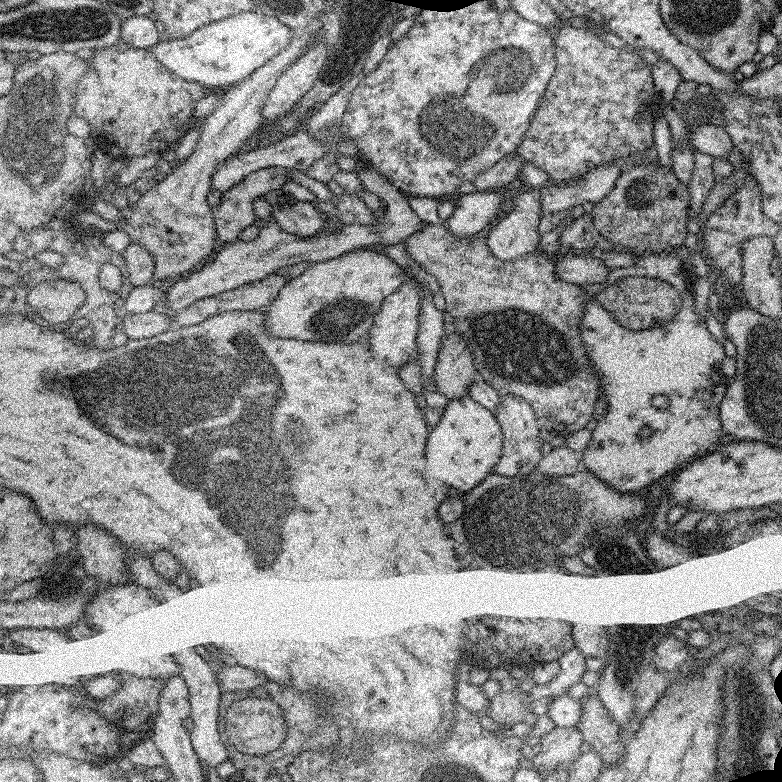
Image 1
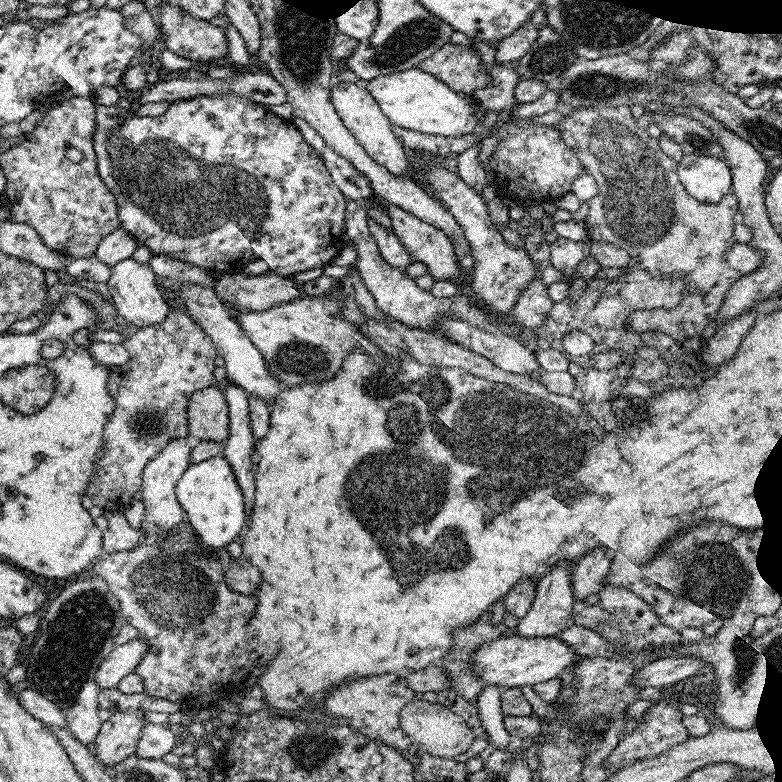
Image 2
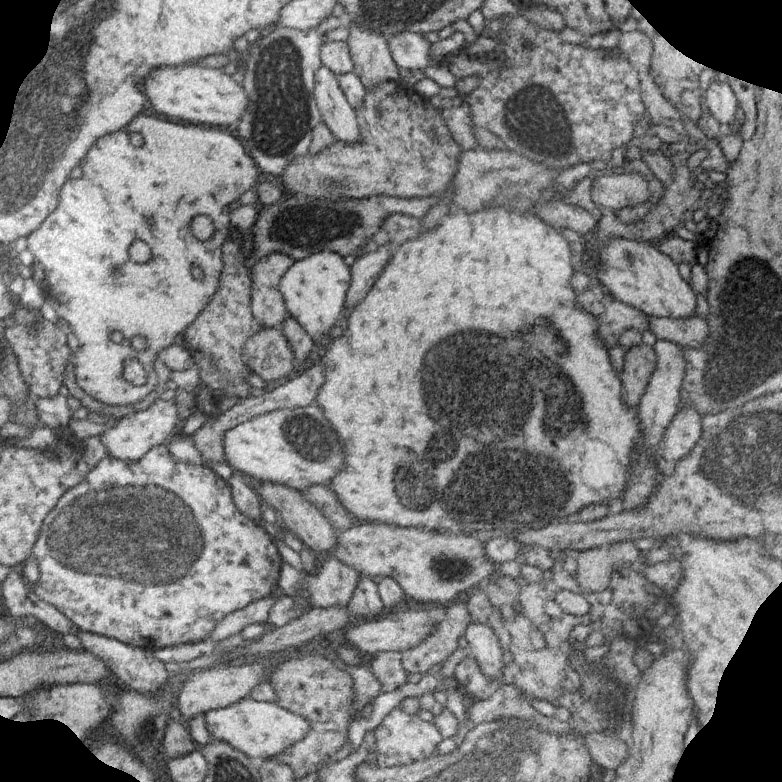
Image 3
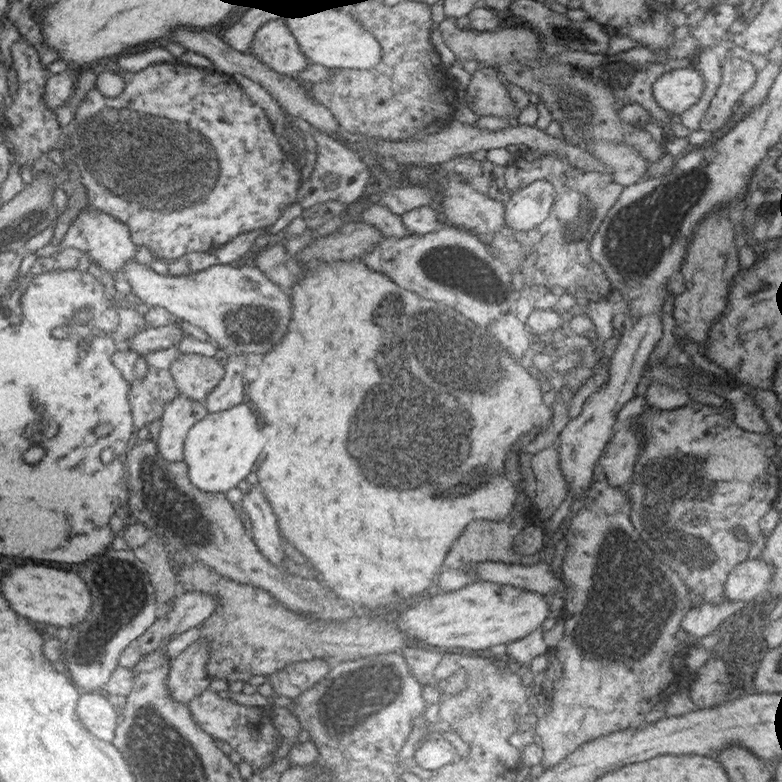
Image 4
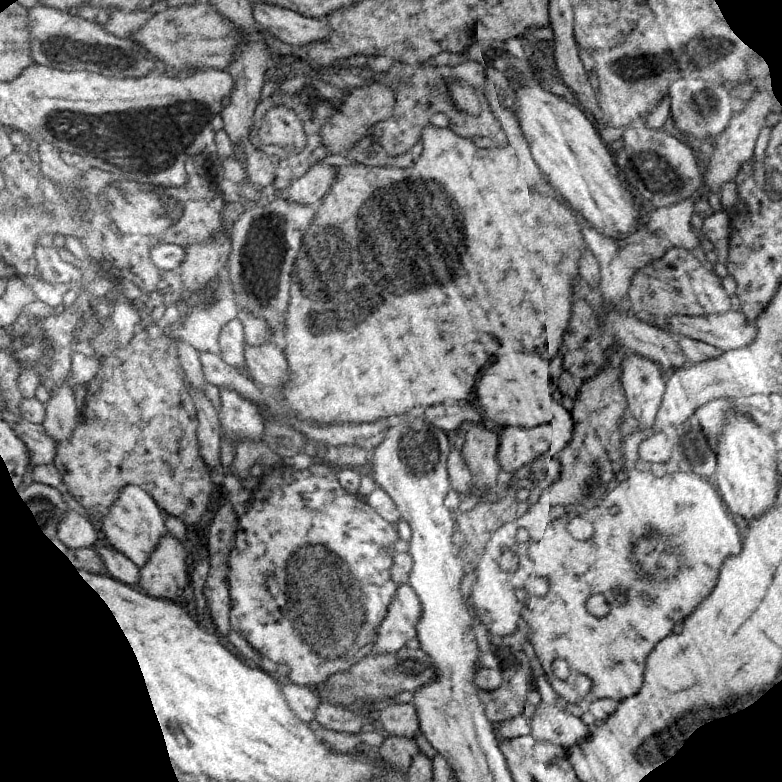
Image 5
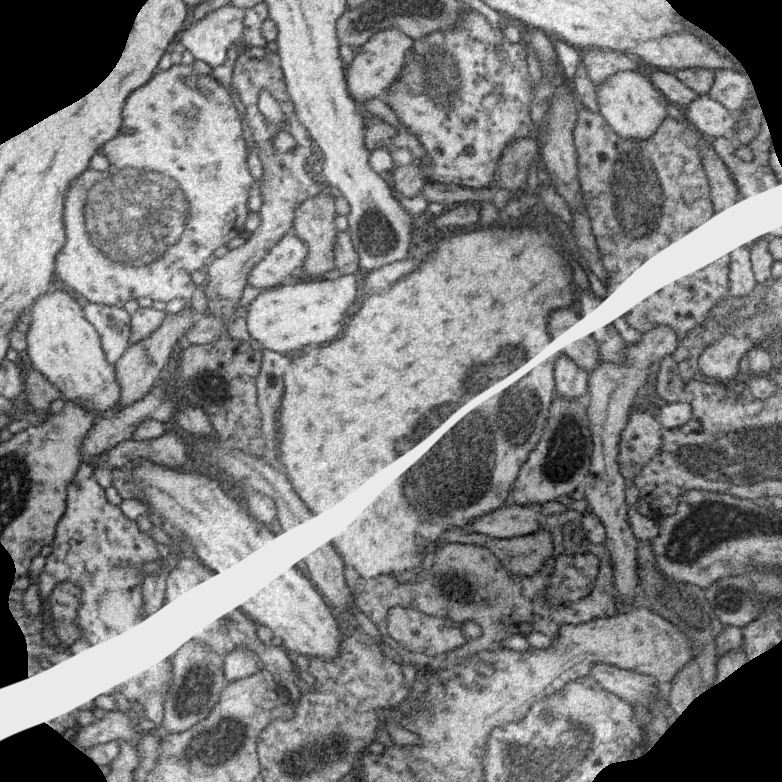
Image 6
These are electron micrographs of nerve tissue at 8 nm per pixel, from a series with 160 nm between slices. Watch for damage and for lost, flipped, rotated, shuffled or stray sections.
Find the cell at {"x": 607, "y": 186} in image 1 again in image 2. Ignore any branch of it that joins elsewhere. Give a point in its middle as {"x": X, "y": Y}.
{"x": 16, "y": 239}

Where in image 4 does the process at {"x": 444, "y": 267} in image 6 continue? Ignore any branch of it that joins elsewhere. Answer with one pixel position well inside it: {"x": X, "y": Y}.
{"x": 387, "y": 416}

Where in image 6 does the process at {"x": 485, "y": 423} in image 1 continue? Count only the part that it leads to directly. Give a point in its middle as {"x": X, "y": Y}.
{"x": 283, "y": 318}

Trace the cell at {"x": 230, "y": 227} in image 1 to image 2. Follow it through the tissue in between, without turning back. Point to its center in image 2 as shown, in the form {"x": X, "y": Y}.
{"x": 426, "y": 245}

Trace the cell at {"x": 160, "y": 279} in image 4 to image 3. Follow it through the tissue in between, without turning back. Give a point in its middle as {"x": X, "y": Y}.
{"x": 296, "y": 447}

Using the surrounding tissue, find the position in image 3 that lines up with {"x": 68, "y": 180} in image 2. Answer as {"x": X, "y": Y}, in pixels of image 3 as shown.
{"x": 38, "y": 482}

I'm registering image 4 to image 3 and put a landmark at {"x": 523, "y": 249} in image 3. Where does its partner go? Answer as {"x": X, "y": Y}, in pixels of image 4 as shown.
{"x": 387, "y": 588}

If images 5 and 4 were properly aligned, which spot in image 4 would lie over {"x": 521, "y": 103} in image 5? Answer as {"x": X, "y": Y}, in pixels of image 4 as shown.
{"x": 502, "y": 602}

